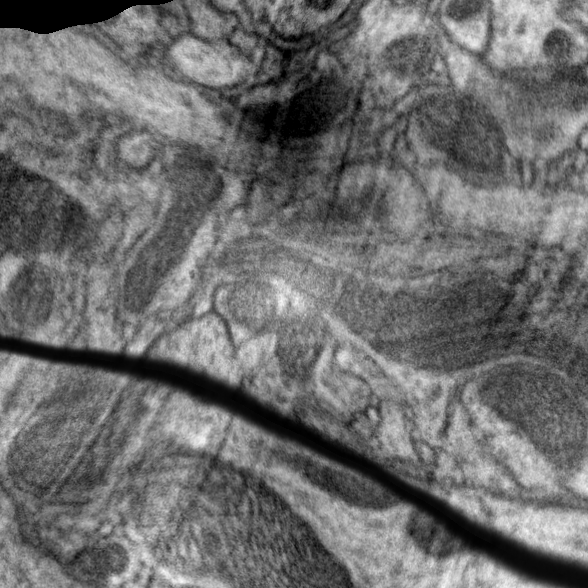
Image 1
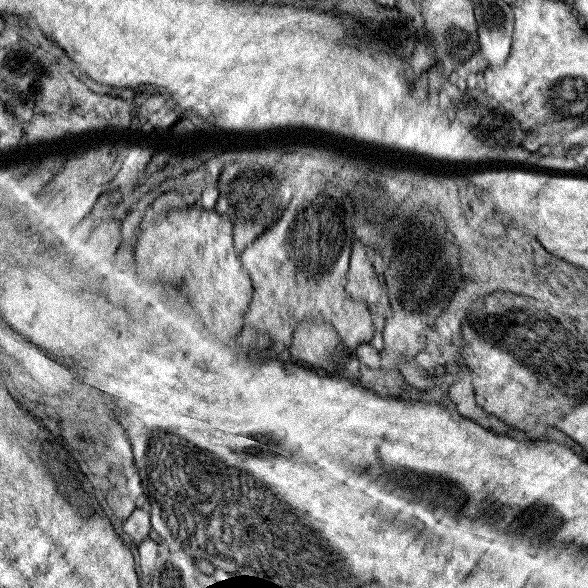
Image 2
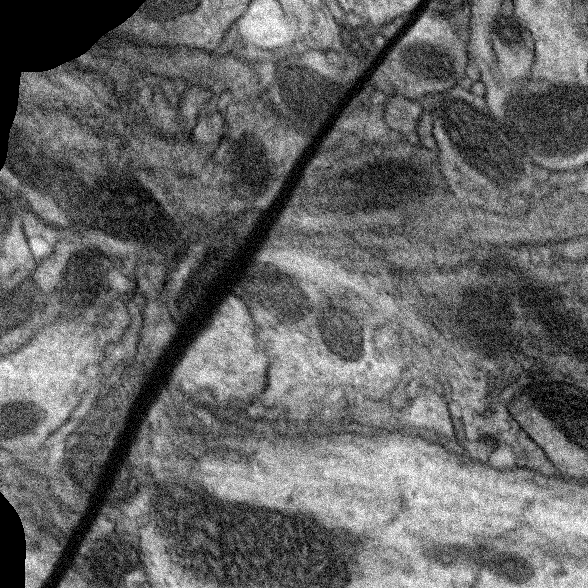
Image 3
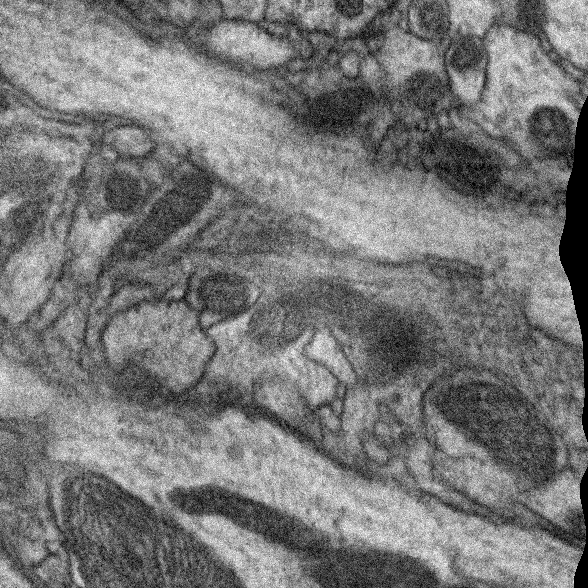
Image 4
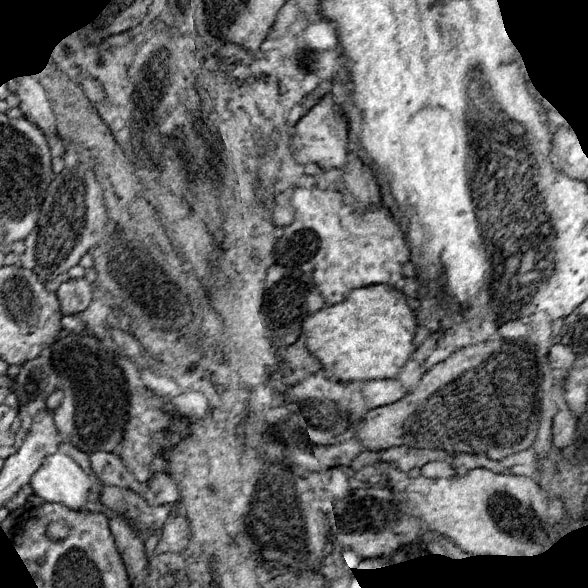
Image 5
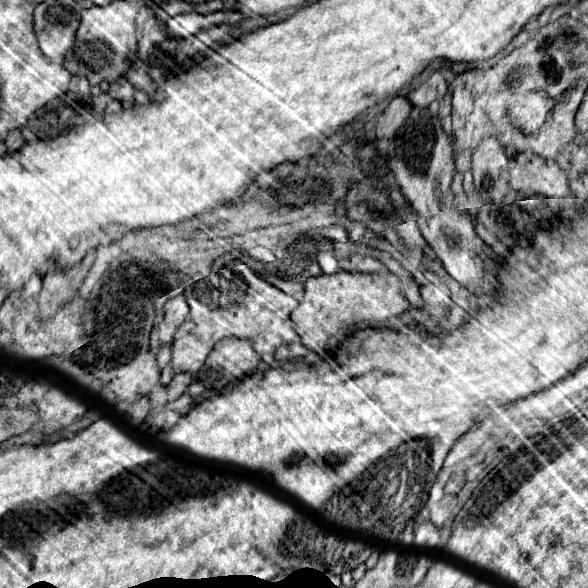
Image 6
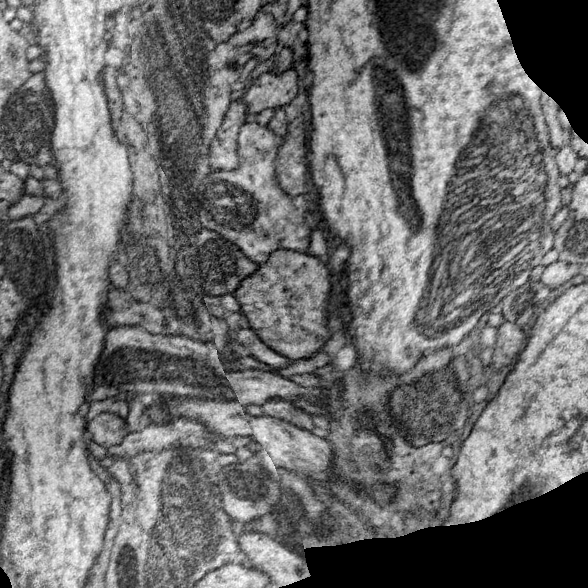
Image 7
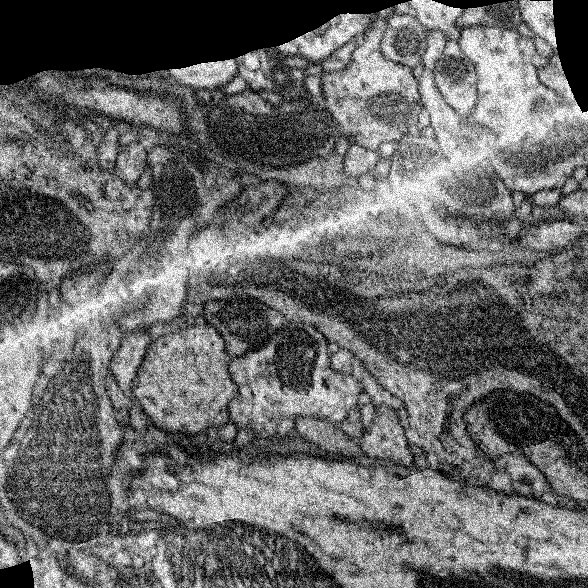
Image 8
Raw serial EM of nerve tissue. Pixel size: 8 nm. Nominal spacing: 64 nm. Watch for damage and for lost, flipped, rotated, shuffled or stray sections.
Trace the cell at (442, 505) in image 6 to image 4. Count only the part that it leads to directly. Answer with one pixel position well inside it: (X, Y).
(34, 552)

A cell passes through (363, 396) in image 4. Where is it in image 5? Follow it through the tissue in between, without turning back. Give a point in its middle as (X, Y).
(321, 142)

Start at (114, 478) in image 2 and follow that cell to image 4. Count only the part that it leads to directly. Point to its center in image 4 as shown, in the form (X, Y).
(33, 529)

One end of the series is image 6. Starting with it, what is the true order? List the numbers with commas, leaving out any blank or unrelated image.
6, 2, 4, 7, 1, 8, 3, 5

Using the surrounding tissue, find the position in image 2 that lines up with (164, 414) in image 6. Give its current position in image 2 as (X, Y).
(385, 379)

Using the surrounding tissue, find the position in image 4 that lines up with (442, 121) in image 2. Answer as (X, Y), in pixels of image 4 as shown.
(414, 165)

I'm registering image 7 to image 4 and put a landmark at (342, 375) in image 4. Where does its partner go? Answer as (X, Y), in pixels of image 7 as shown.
(236, 122)

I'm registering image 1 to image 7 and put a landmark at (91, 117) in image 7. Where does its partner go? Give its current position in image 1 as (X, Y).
(460, 213)

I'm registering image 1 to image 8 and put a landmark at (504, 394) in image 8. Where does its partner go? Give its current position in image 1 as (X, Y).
(509, 377)

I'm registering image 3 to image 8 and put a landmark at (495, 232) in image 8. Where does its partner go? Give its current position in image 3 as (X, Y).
(519, 209)

